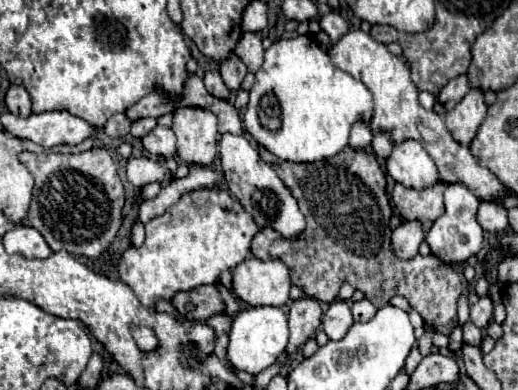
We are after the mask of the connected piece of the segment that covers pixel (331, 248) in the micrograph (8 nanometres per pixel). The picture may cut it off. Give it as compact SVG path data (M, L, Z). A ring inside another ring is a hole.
M346 146L342 152L338 152L336 156L328 158L328 160L312 162L312 164L294 164L294 162L276 158L274 154L270 154L264 148L258 148L258 150L260 150L262 160L268 162L280 174L284 184L292 190L302 214L308 220L308 226L306 226L306 232L296 242L282 240L278 234L272 234L272 230L268 230L268 228L260 230L252 240L252 254L256 258L260 258L264 262L282 260L290 270L292 284L302 288L304 294L310 298L316 298L322 302L334 302L338 298L340 286L344 282L348 282L356 290L364 292L364 296L378 308L386 306L388 300L396 294L404 296L410 302L410 306L424 318L424 322L428 326L432 326L436 332L442 332L448 336L458 326L456 300L464 290L458 270L434 254L432 256L418 254L412 260L400 260L392 252L392 246L390 246L392 208L390 208L390 200L386 196L386 176L384 176L384 170L380 168L380 164L376 162L374 154Z

